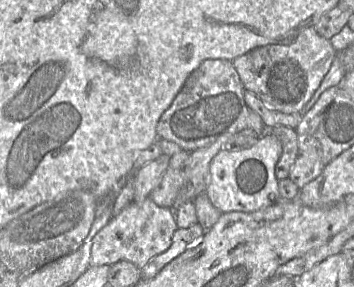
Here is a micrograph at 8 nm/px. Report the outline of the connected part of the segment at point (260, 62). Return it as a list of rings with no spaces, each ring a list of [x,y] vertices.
[[[314,27],[304,29],[291,44],[258,47],[235,58],[232,63],[245,90],[258,96],[269,108],[300,113],[331,68],[337,51]]]

